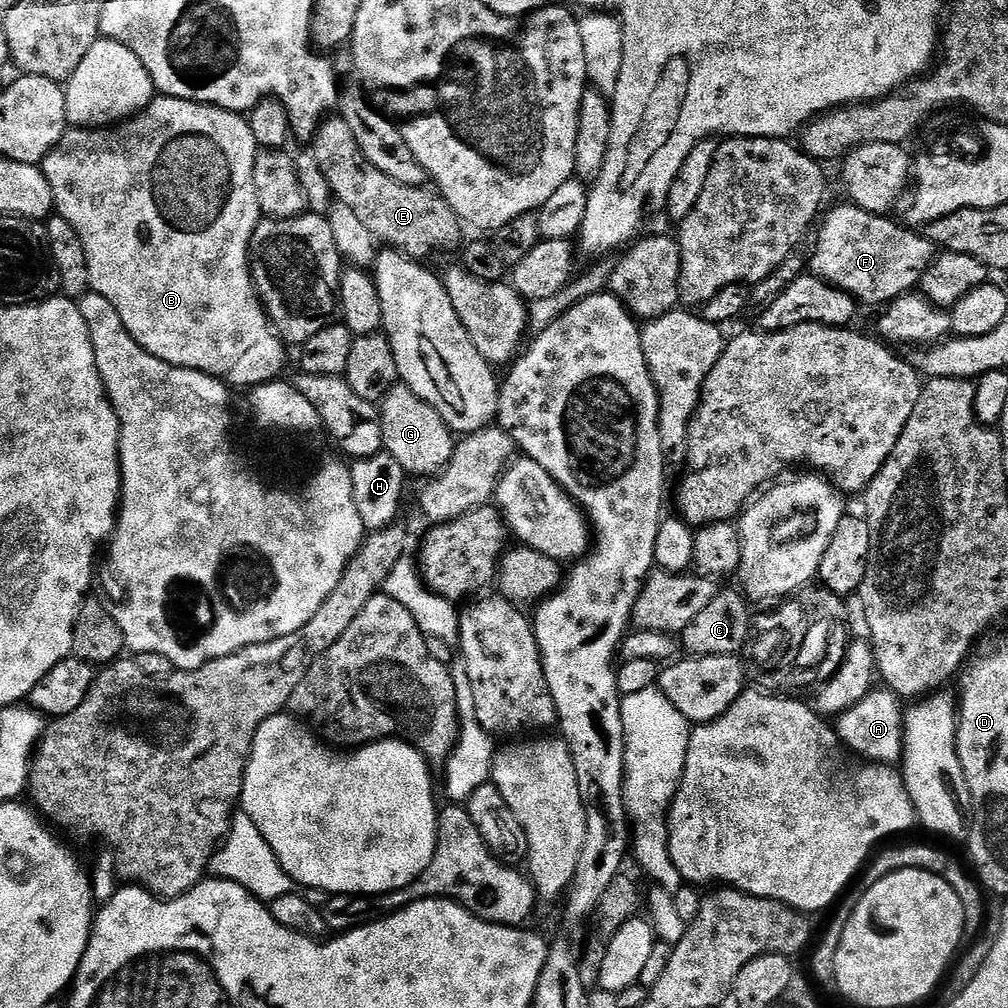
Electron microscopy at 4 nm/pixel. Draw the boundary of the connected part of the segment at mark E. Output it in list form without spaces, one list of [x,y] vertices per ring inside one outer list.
[[[339,114],[325,119],[316,129],[310,151],[314,158],[318,158],[322,174],[326,174],[333,197],[350,206],[381,245],[396,249],[411,260],[428,262],[431,256],[448,252],[459,242],[461,225],[439,192],[428,186],[402,186],[402,182],[386,178],[378,166],[370,166],[370,162],[366,162],[366,154],[358,150],[358,142],[354,142],[350,126],[346,126]]]

